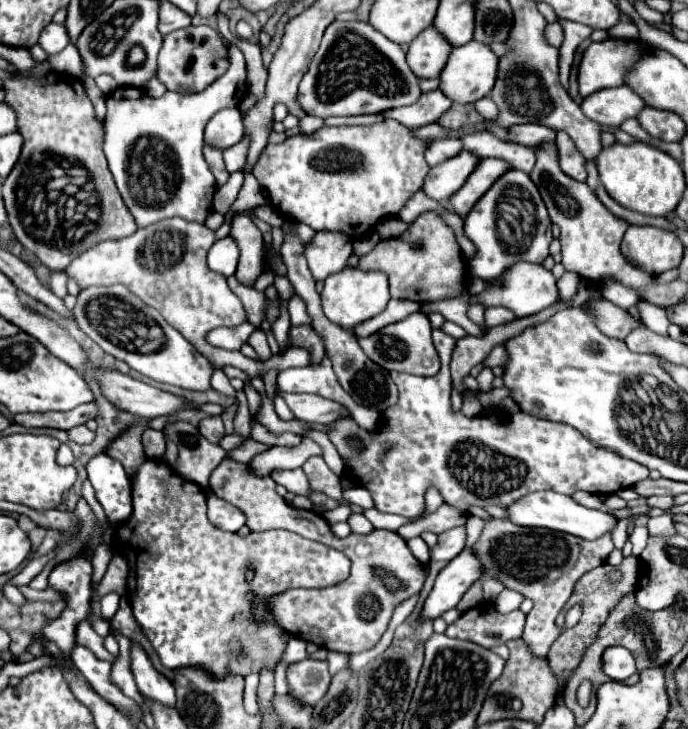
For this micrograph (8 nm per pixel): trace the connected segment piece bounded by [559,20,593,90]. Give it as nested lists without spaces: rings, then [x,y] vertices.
[[[559,20],[559,24],[563,26],[565,38],[563,44],[559,48],[559,76],[561,76],[561,84],[565,90],[569,90],[569,68],[573,64],[573,54],[577,50],[577,46],[593,32],[589,26],[585,24],[577,24],[571,20]]]

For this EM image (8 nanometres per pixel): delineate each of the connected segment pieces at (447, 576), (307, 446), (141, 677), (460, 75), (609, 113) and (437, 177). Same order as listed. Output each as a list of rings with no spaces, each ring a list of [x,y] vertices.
[[[465,548],[461,556],[451,560],[439,572],[435,586],[423,604],[423,620],[435,620],[443,616],[443,612],[455,608],[461,596],[469,590],[469,586],[483,576],[483,572],[479,570],[479,560],[469,548]]]
[[[303,438],[303,442],[295,448],[283,448],[283,446],[271,446],[265,452],[259,452],[251,458],[247,464],[251,474],[269,476],[273,470],[293,470],[303,466],[303,462],[315,454],[321,454],[321,448],[309,440]]]
[[[131,642],[131,672],[143,696],[153,698],[165,706],[175,706],[175,688],[161,672],[155,670],[141,644]]]
[[[467,42],[465,46],[453,48],[451,56],[439,76],[439,90],[453,102],[459,104],[467,104],[467,102],[475,102],[483,96],[487,96],[495,84],[495,76],[497,76],[497,62],[499,58],[491,52],[491,48],[487,44],[481,42]]]
[[[627,84],[619,88],[603,88],[601,92],[589,94],[581,102],[581,110],[587,118],[609,128],[619,128],[627,118],[639,116],[645,106],[643,98]]]
[[[465,150],[459,156],[431,168],[421,190],[429,198],[433,198],[437,202],[445,202],[451,194],[455,194],[465,184],[467,176],[473,172],[477,162],[479,162],[479,158]]]

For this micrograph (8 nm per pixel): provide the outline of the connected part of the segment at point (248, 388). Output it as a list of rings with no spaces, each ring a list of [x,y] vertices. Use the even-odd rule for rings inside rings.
[[[247,382],[247,384],[245,384],[243,392],[245,392],[245,396],[247,396],[247,402],[249,402],[249,410],[251,410],[251,414],[255,416],[255,412],[257,412],[257,410],[259,410],[259,406],[261,406],[261,398],[259,398],[257,390],[251,386],[251,382]]]

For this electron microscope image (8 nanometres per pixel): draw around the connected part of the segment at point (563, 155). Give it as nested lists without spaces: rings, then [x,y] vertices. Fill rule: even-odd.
[[[557,130],[557,146],[559,146],[559,158],[561,158],[561,170],[569,174],[571,178],[585,182],[587,170],[585,170],[585,158],[581,152],[577,152],[575,142],[567,136],[567,132]]]

